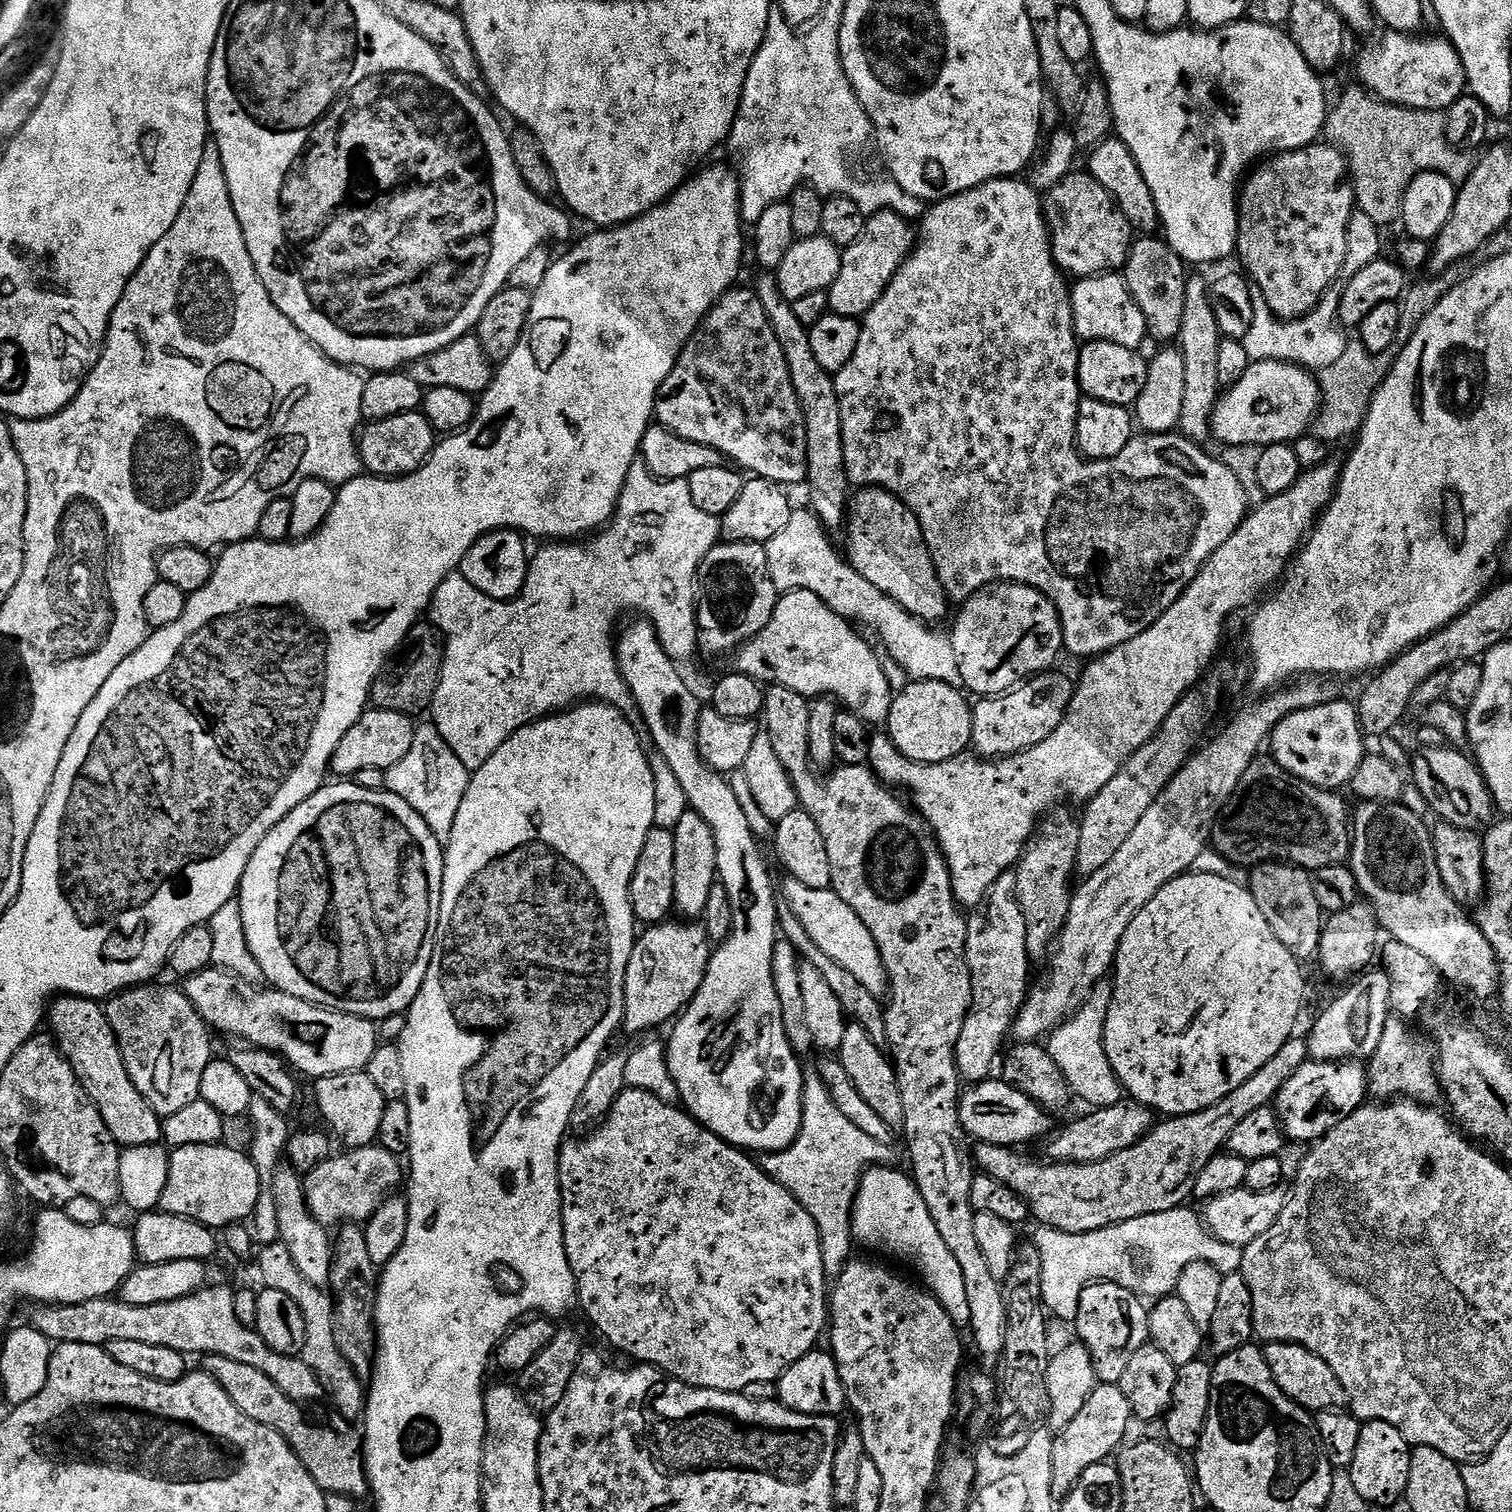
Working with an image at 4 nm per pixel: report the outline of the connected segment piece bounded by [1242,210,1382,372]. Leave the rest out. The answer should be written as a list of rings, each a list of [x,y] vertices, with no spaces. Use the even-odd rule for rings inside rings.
[[[1355,211],[1350,226],[1347,228],[1348,256],[1332,286],[1320,300],[1318,306],[1308,312],[1302,320],[1282,321],[1276,317],[1266,303],[1266,298],[1258,291],[1253,291],[1251,301],[1254,305],[1254,320],[1250,331],[1243,340],[1247,356],[1258,361],[1278,360],[1284,363],[1297,364],[1300,367],[1319,372],[1338,361],[1348,343],[1345,331],[1339,326],[1339,312],[1342,295],[1350,286],[1350,281],[1371,262],[1381,257],[1381,229],[1372,218],[1362,211]]]

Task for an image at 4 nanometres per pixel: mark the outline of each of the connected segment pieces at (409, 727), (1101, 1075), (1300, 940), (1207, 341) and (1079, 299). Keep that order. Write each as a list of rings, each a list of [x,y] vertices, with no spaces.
[[[373,707],[358,718],[350,730],[346,730],[346,738],[338,742],[338,750],[334,750],[330,768],[333,773],[337,772],[337,777],[354,778],[358,770],[387,770],[393,768],[406,754],[410,754],[410,746],[414,746],[414,734],[417,725],[413,717],[403,716],[394,710],[382,710]]]
[[[1104,986],[1097,987],[1091,997],[1084,1001],[1079,1012],[1061,1024],[1046,1040],[1050,1058],[1054,1058],[1054,1062],[1058,1062],[1058,1070],[1066,1074],[1066,1082],[1071,1086],[1073,1093],[1079,1099],[1081,1096],[1086,1103],[1092,1104],[1088,1106],[1093,1109],[1109,1108],[1126,1096],[1124,1087],[1114,1074],[1114,1066],[1110,1066],[1106,1058],[1106,1050],[1102,1043],[1109,999],[1109,989]]]
[[[1287,862],[1257,864],[1250,872],[1250,891],[1258,902],[1258,910],[1262,910],[1262,914],[1266,914],[1266,922],[1270,922],[1270,930],[1274,930],[1274,934],[1278,934],[1278,942],[1282,942],[1282,946],[1286,946],[1286,950],[1290,950],[1290,954],[1294,954],[1301,962],[1307,962],[1311,956],[1313,959],[1319,953],[1322,909],[1318,898],[1314,898],[1312,876],[1305,869]]]
[[[1192,276],[1185,286],[1185,306],[1182,307],[1182,322],[1178,347],[1182,362],[1186,362],[1186,390],[1183,391],[1182,414],[1179,431],[1188,439],[1204,442],[1212,436],[1212,411],[1222,395],[1218,382],[1218,346],[1221,334],[1218,320],[1214,318],[1214,308],[1208,297],[1209,281],[1200,276]]]
[[[1123,275],[1086,276],[1077,279],[1070,291],[1074,326],[1081,341],[1114,342],[1118,346],[1143,349],[1144,342],[1149,339],[1146,318],[1135,304]]]

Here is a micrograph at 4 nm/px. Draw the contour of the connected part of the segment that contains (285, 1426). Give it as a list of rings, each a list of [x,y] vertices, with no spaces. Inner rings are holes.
[[[209,1355],[206,1362],[208,1375],[215,1378],[218,1386],[230,1394],[234,1406],[246,1414],[254,1422],[262,1422],[270,1426],[294,1450],[294,1454],[310,1470],[310,1478],[318,1482],[325,1494],[334,1496],[351,1496],[353,1498],[367,1497],[370,1489],[364,1470],[364,1453],[362,1440],[352,1432],[339,1432],[336,1428],[323,1428],[320,1424],[311,1424],[305,1410],[299,1403],[293,1401],[278,1388],[261,1370],[236,1362],[231,1358]]]

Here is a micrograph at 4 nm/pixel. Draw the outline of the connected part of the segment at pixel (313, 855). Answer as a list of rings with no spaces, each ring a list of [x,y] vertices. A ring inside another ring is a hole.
[[[332,782],[325,783],[324,787],[319,788],[313,796],[306,798],[306,802],[302,802],[292,813],[290,813],[289,816],[282,818],[282,822],[278,822],[278,826],[274,826],[274,830],[270,830],[266,834],[266,838],[262,838],[258,850],[254,850],[254,854],[250,858],[250,862],[244,871],[244,876],[240,880],[238,899],[241,906],[242,926],[245,928],[249,957],[254,961],[254,964],[256,962],[257,966],[260,967],[261,974],[272,983],[269,985],[271,985],[275,991],[285,992],[294,998],[302,998],[306,1002],[317,1004],[319,1008],[331,1008],[333,1012],[349,1012],[351,1016],[360,1016],[364,1020],[381,1022],[380,1020],[388,1020],[391,1016],[398,1015],[397,1017],[399,1017],[401,1014],[407,1013],[408,1008],[414,1002],[414,998],[422,986],[422,982],[426,978],[426,970],[430,966],[430,958],[434,954],[434,942],[436,941],[438,918],[440,917],[445,849],[436,841],[436,835],[426,826],[426,822],[422,822],[422,818],[417,814],[417,812],[415,812],[415,810],[413,810],[405,800],[395,796],[394,793],[387,790],[381,790],[378,792],[375,792],[374,790],[366,790],[354,782],[336,783],[340,784],[332,784]]]

